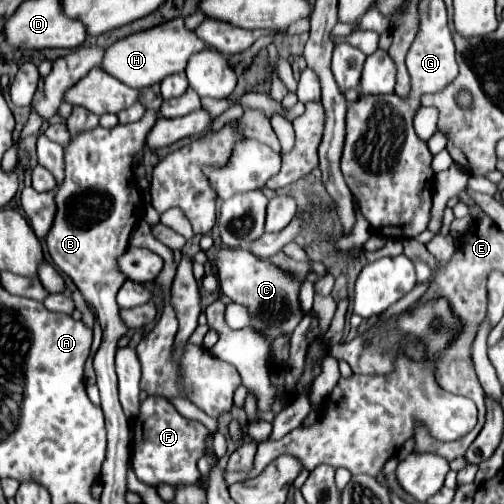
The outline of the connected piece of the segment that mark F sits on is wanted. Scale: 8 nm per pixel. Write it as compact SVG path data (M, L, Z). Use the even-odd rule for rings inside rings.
M148 396L142 402L140 416L134 420L134 448L132 448L132 468L144 484L158 486L160 482L196 484L200 482L200 470L196 466L198 458L204 454L204 438L208 430L194 420L184 418L176 408L162 396Z

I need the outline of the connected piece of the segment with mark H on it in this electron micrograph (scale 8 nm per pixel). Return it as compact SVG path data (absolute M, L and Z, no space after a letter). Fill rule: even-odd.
M176 18L162 26L150 28L146 32L132 34L126 40L118 40L104 52L102 66L108 74L116 76L120 82L124 82L132 88L146 88L146 86L154 86L154 84L162 82L166 76L184 72L188 58L200 50L216 50L216 48L212 48L204 40L196 38L196 34L184 26L184 20Z

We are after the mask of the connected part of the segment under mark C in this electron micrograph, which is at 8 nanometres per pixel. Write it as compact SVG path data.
M232 248L218 250L216 268L221 293L233 302L244 304L250 310L254 330L260 330L270 342L274 342L274 338L280 334L290 336L294 332L294 328L302 320L298 304L300 282L296 280L296 276L282 272L270 262L258 260L248 250L232 250Z

